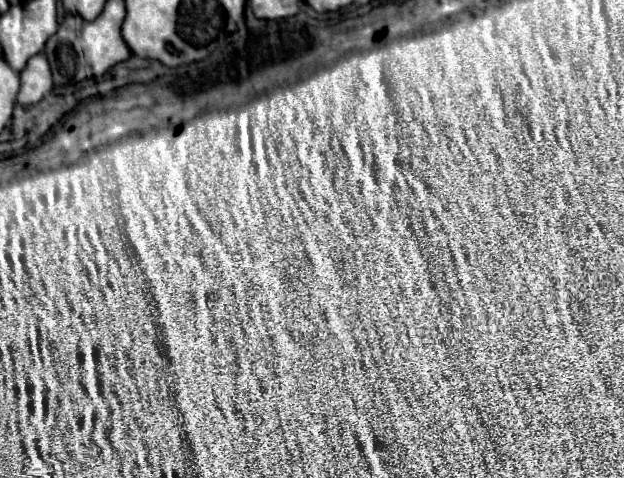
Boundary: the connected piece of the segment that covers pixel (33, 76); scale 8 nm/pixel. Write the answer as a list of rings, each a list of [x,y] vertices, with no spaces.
[[[34,55],[20,73],[18,103],[34,105],[52,89],[52,73],[44,55]]]

